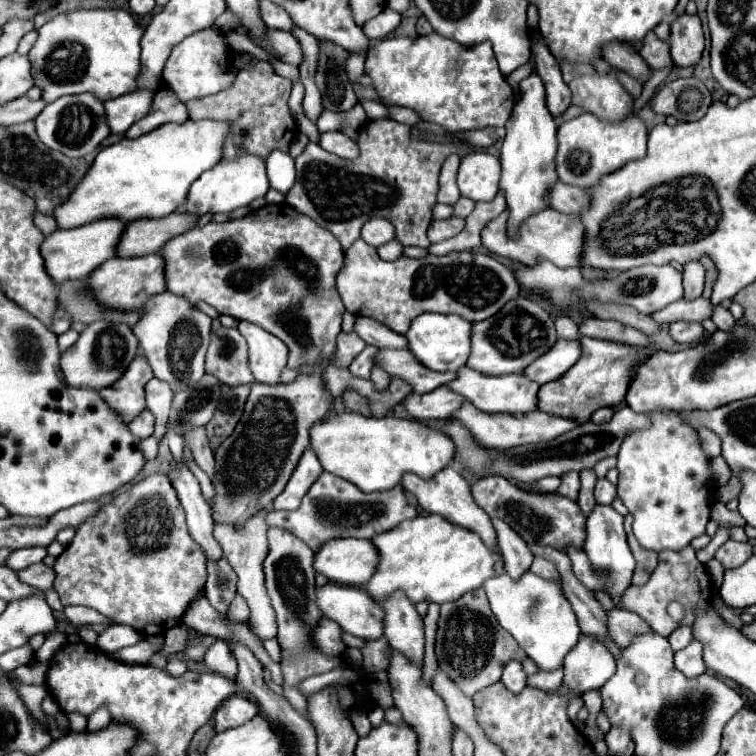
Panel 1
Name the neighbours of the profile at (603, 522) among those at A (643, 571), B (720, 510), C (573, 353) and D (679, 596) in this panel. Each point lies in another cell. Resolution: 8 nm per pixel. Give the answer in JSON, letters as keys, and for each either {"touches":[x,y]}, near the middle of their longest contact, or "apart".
{"A":{"touches":[627,540]},"B":"apart","C":"apart","D":{"touches":[622,596]}}

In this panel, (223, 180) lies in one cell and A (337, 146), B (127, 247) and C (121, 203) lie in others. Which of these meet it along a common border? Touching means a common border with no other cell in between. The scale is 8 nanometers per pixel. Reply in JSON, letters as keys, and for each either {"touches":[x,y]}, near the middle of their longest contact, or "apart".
{"A":"apart","B":{"touches":[190,212]},"C":{"touches":[194,181]}}

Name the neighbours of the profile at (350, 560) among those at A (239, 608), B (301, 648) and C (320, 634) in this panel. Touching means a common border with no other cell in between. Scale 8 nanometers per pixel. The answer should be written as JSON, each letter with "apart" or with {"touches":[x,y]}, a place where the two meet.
{"A":"apart","B":{"touches":[312,563]},"C":"apart"}

